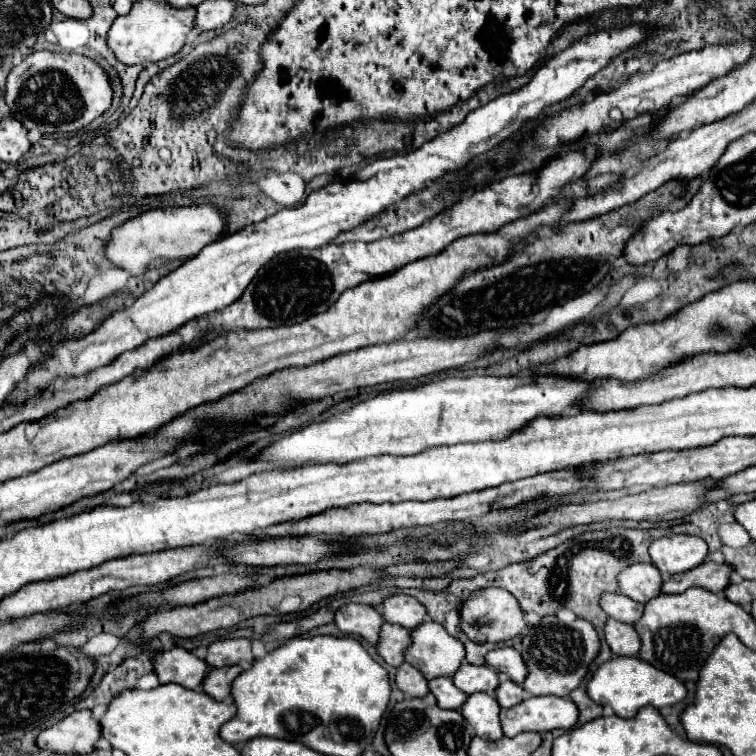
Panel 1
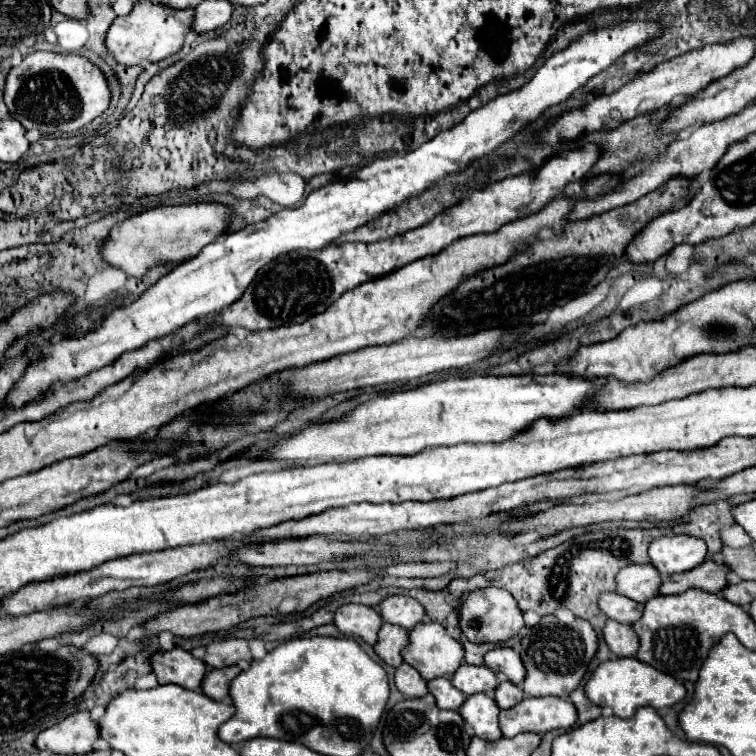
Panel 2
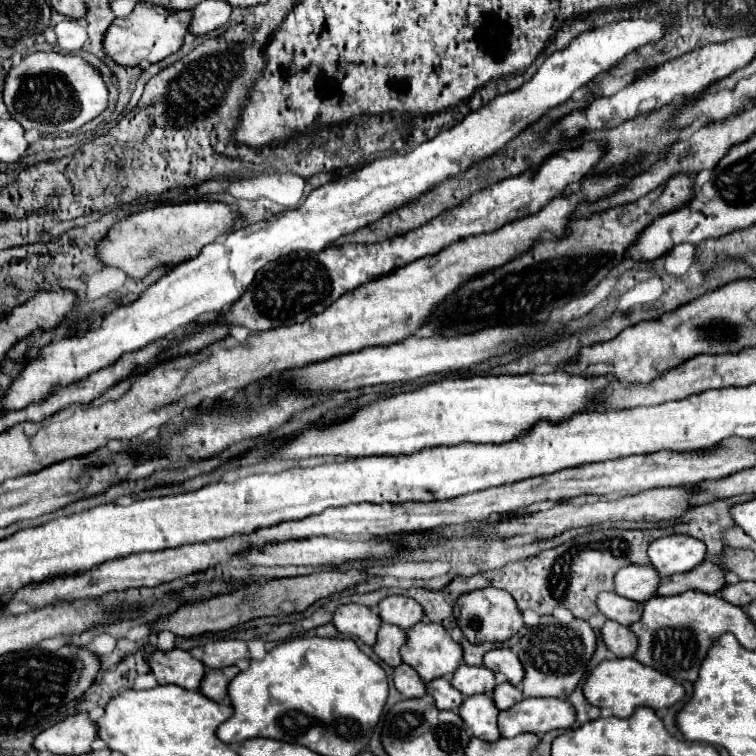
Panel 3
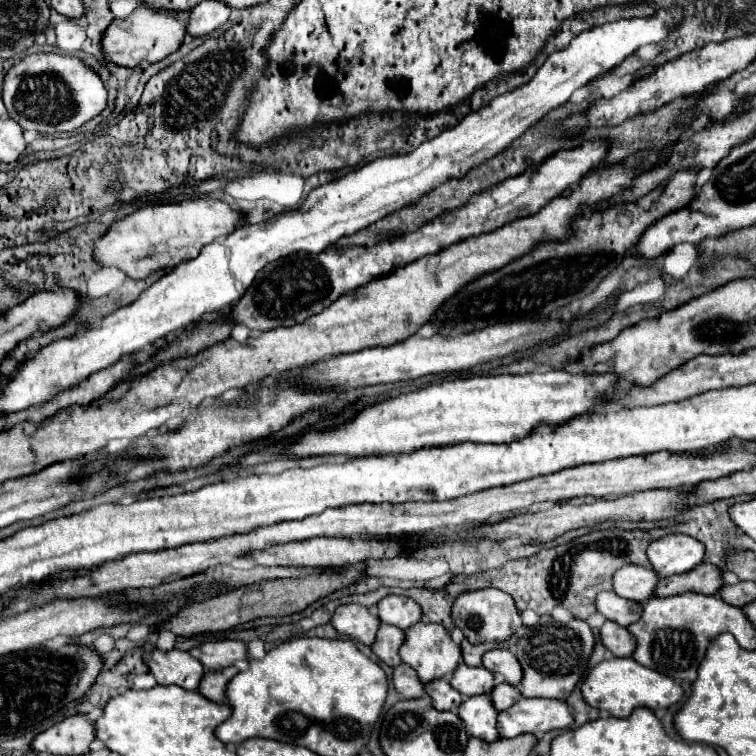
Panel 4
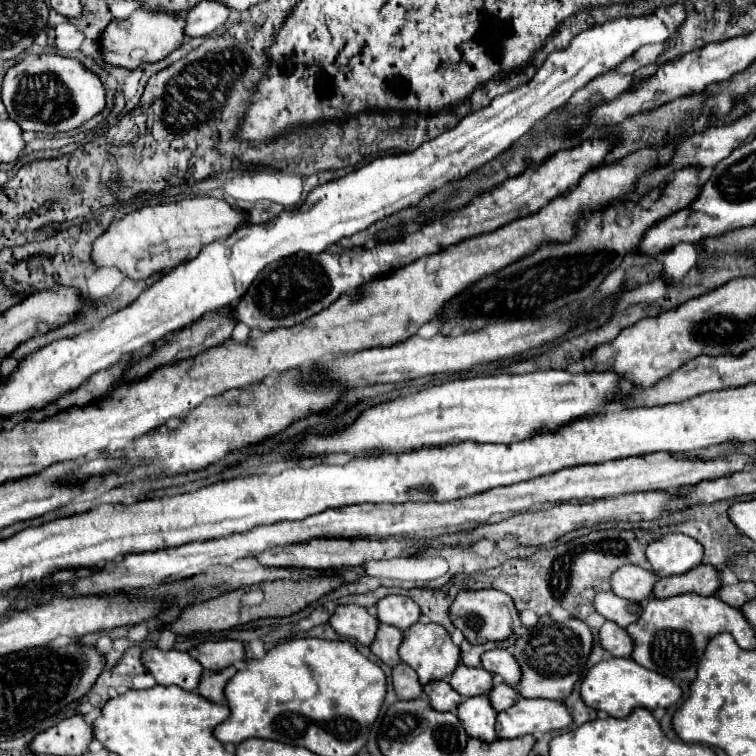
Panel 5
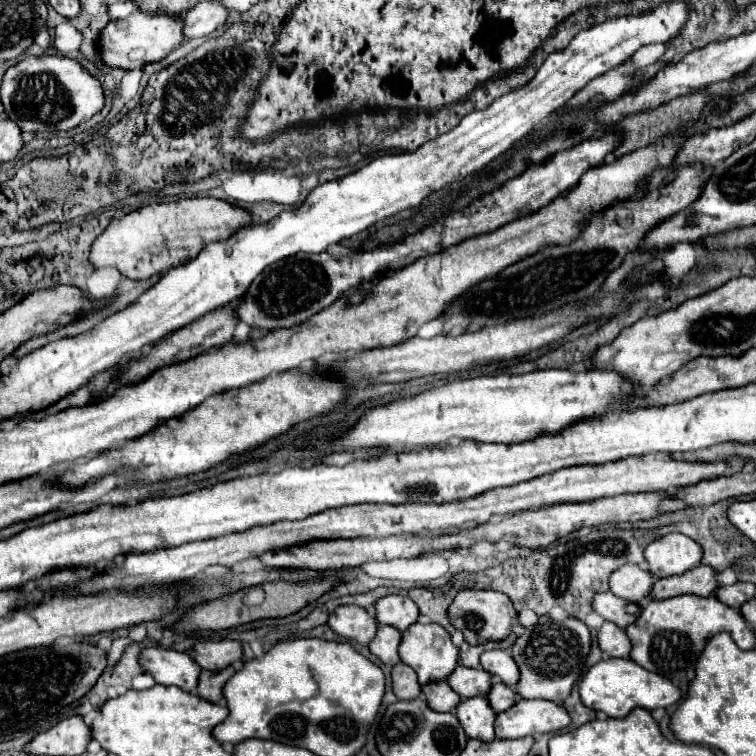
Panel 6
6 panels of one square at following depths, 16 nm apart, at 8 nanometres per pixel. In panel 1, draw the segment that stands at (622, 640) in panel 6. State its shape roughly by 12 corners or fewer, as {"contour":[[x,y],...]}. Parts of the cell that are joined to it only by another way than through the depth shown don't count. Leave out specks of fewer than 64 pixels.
{"contour":[[610,618],[604,638],[616,656],[640,650],[634,626]]}

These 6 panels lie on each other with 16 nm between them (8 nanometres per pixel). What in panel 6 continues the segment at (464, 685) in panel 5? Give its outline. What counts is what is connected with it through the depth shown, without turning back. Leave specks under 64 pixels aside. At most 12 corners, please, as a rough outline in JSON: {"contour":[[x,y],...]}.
{"contour":[[466,666],[446,680],[460,698],[486,696],[490,674]]}

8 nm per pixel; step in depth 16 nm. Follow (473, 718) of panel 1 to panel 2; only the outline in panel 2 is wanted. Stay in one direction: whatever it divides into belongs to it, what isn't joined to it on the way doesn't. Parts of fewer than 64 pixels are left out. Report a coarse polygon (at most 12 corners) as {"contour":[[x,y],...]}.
{"contour":[[474,694],[460,716],[482,740],[500,740],[498,708],[492,696]]}

